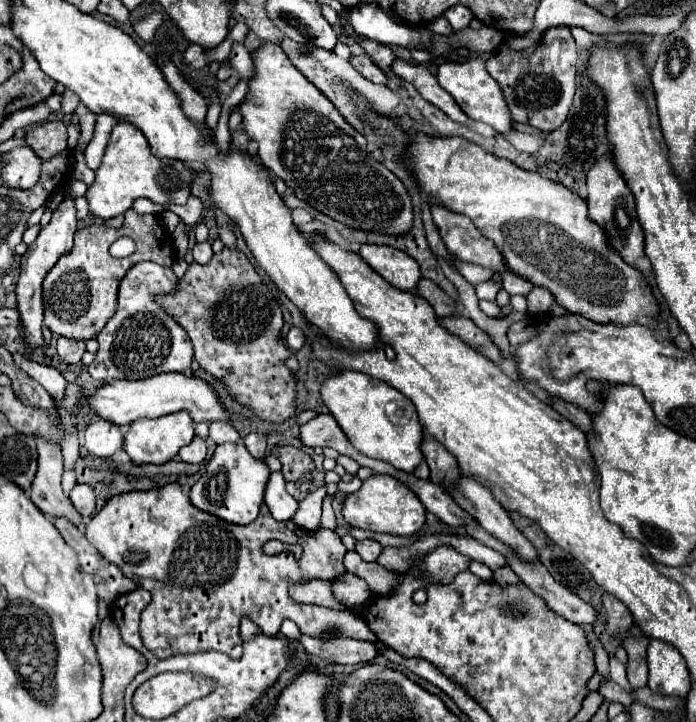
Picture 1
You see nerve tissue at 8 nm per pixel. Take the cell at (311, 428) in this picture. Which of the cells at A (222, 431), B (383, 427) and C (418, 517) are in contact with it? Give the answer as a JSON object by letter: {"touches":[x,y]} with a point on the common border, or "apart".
{"A":"apart","B":{"touches":[347,436]},"C":{"touches":[383,473]}}

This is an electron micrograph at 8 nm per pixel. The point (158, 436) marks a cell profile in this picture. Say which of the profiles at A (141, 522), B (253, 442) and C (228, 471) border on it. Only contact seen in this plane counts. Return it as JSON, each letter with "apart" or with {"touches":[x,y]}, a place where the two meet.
{"A":"apart","B":"apart","C":"apart"}

